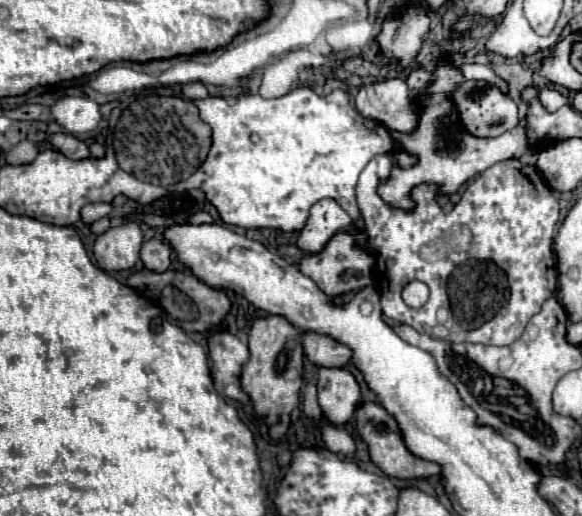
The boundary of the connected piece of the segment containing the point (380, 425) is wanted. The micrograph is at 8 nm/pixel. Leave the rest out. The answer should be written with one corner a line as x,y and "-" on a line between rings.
362,402
356,410
356,430
362,436
362,440
368,444
370,460
388,476
398,476
398,478
430,478
440,474
436,462
428,462
422,458
416,458
404,444
404,438
400,434
398,422
380,406
378,402

